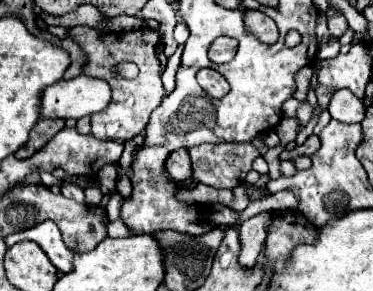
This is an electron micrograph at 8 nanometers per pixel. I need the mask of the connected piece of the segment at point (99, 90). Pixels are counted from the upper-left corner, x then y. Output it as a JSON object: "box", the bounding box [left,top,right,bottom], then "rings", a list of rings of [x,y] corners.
{"box":[40,75,110,119],"rings":[[[78,75],[70,81],[48,85],[40,99],[40,117],[46,119],[80,119],[102,111],[110,103],[110,85],[106,81]]]}

